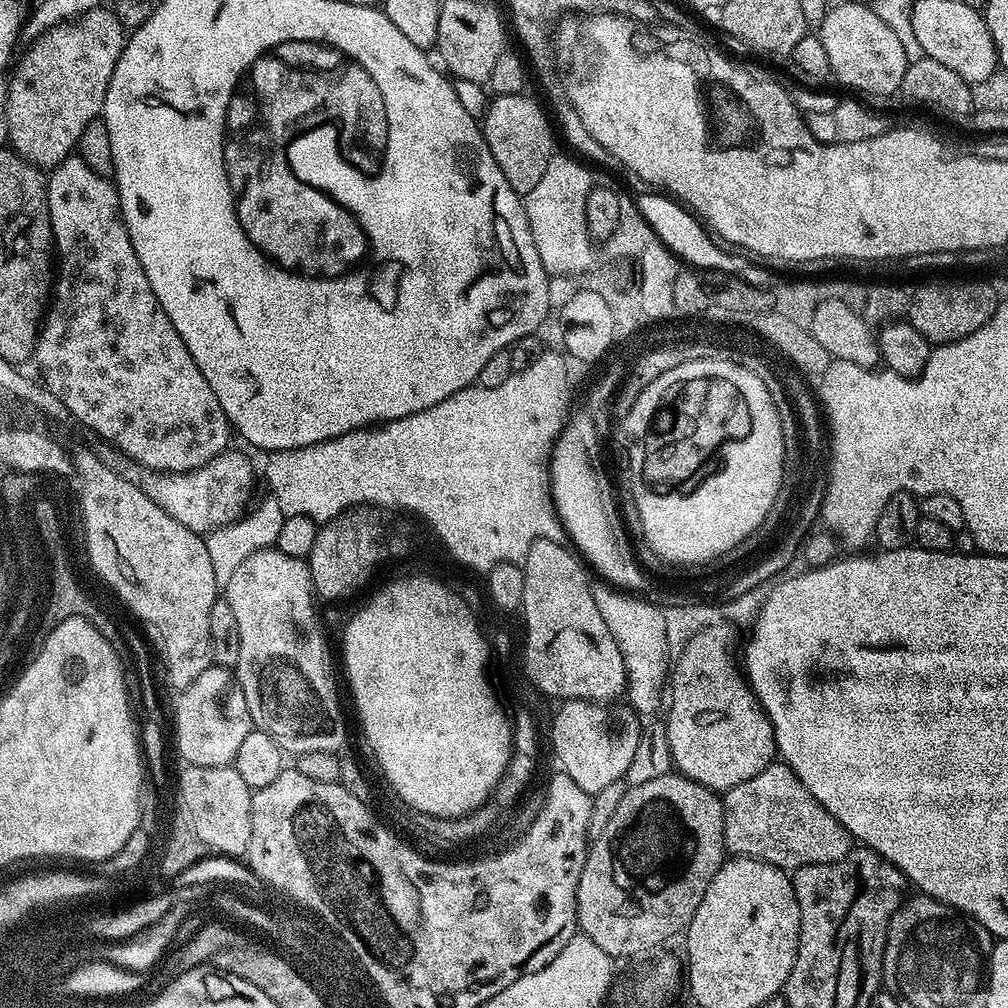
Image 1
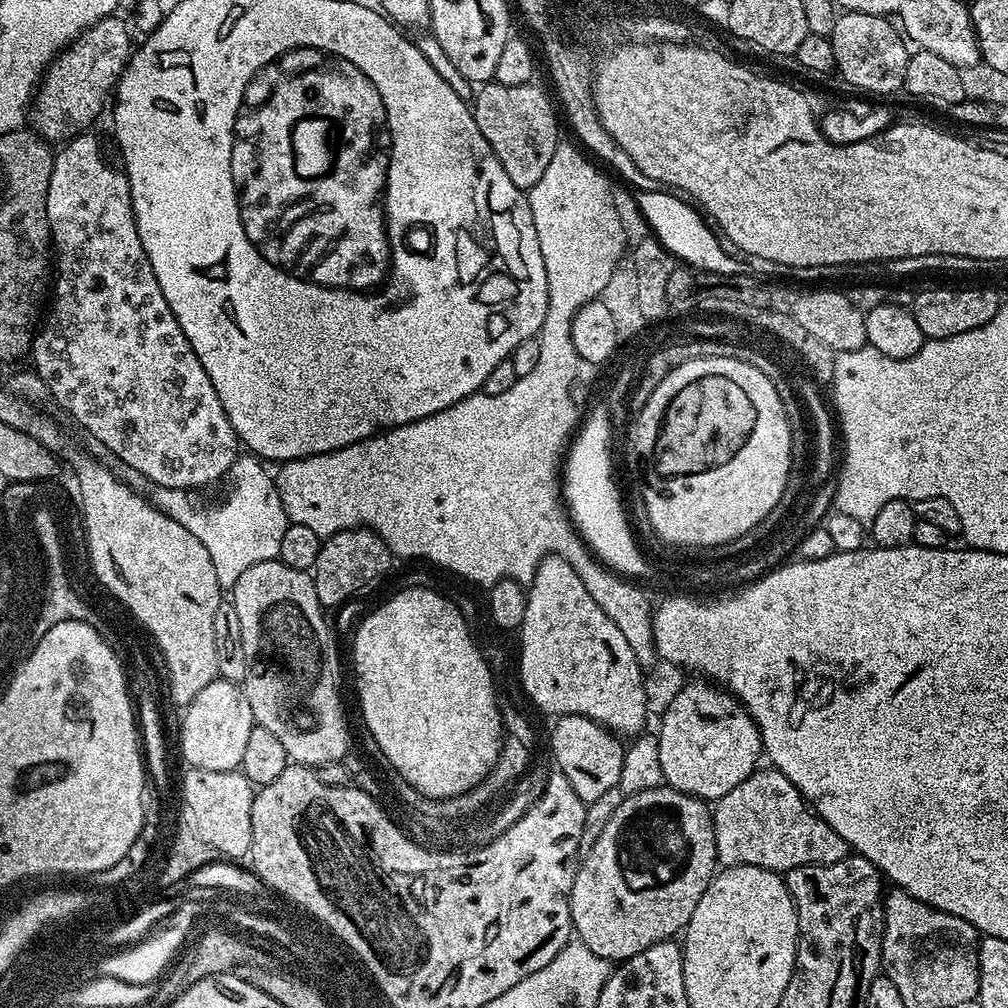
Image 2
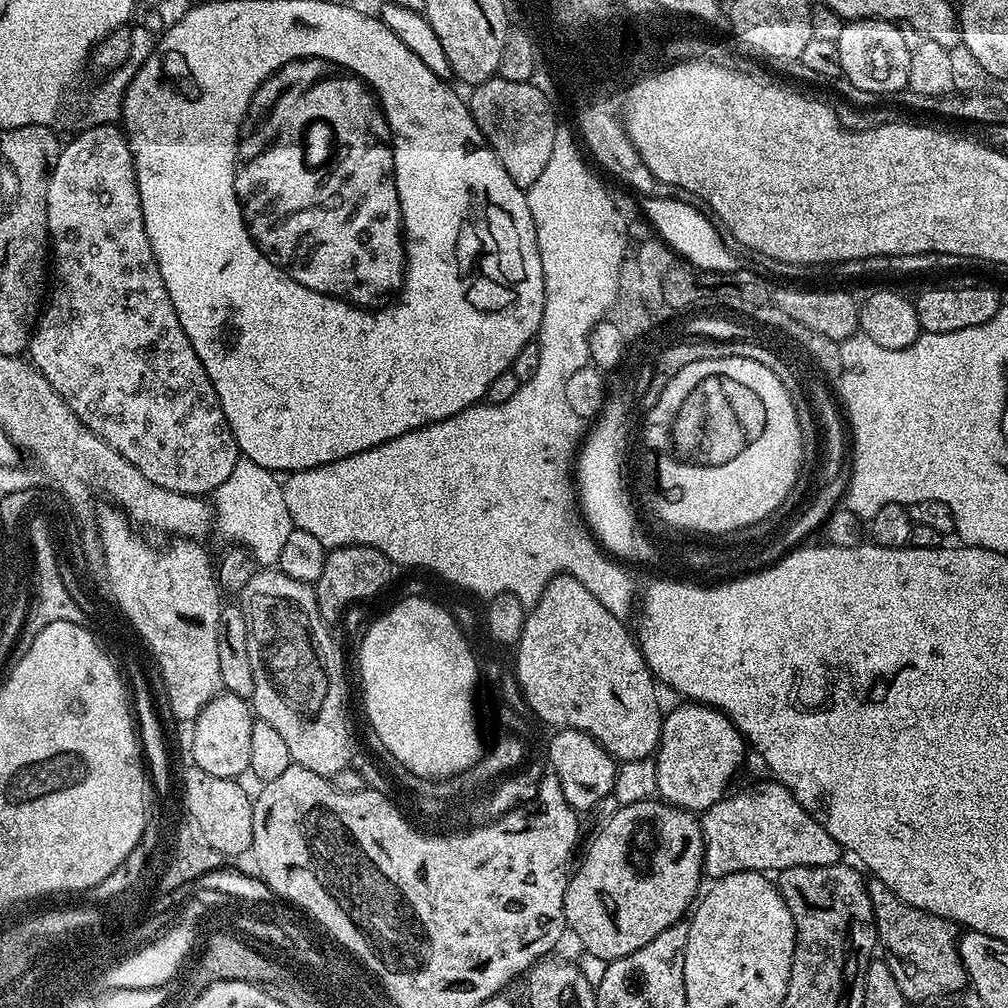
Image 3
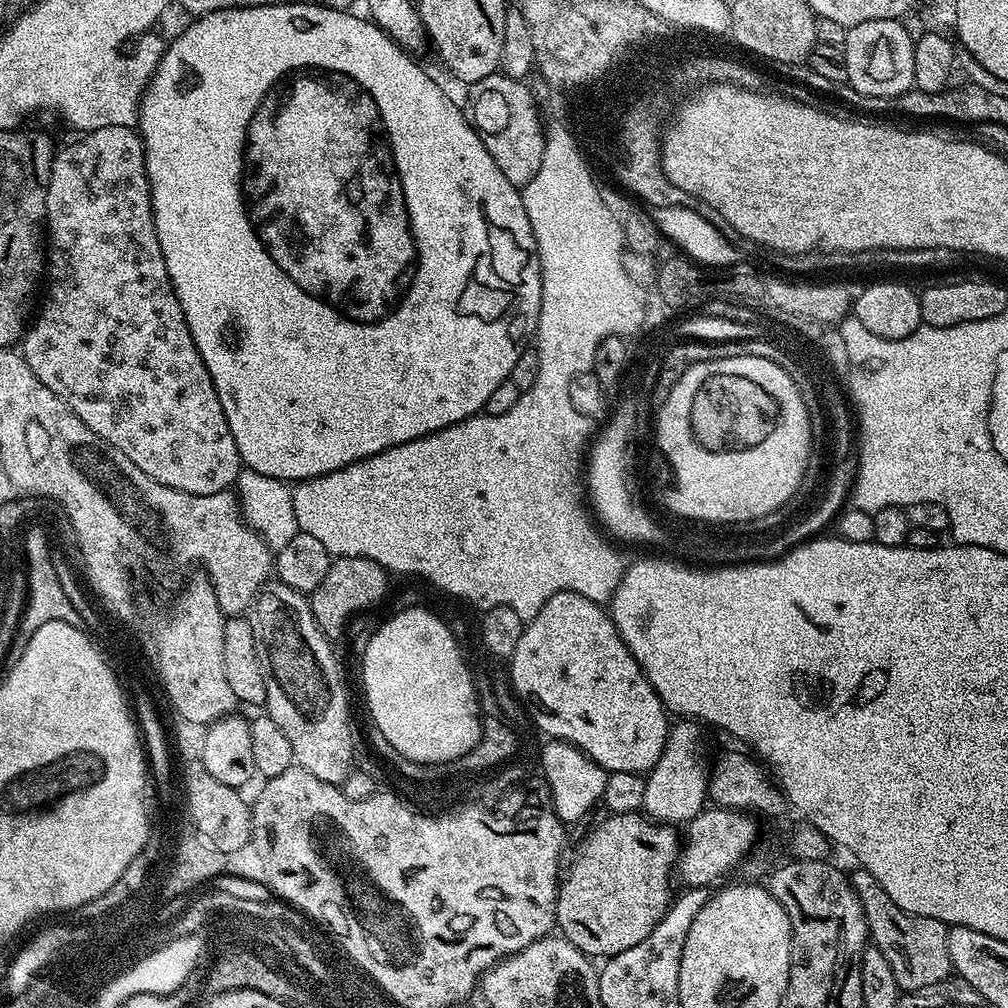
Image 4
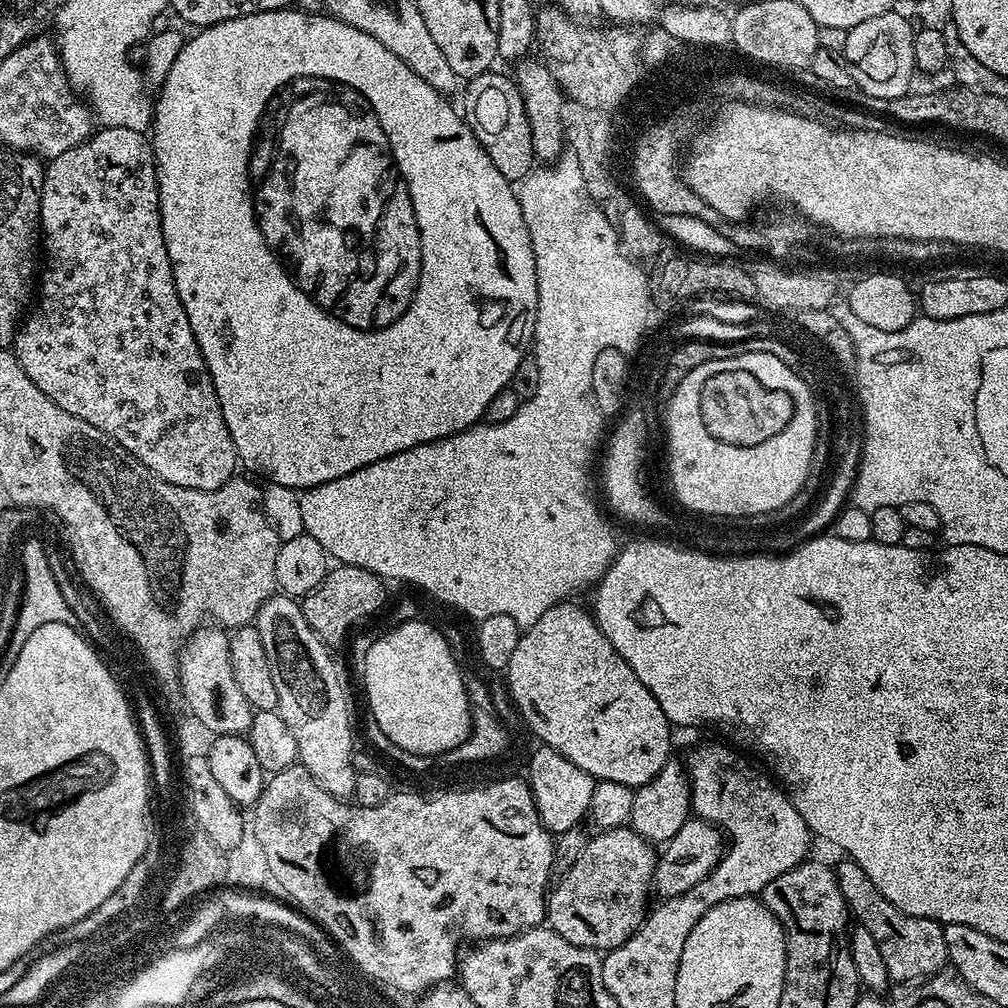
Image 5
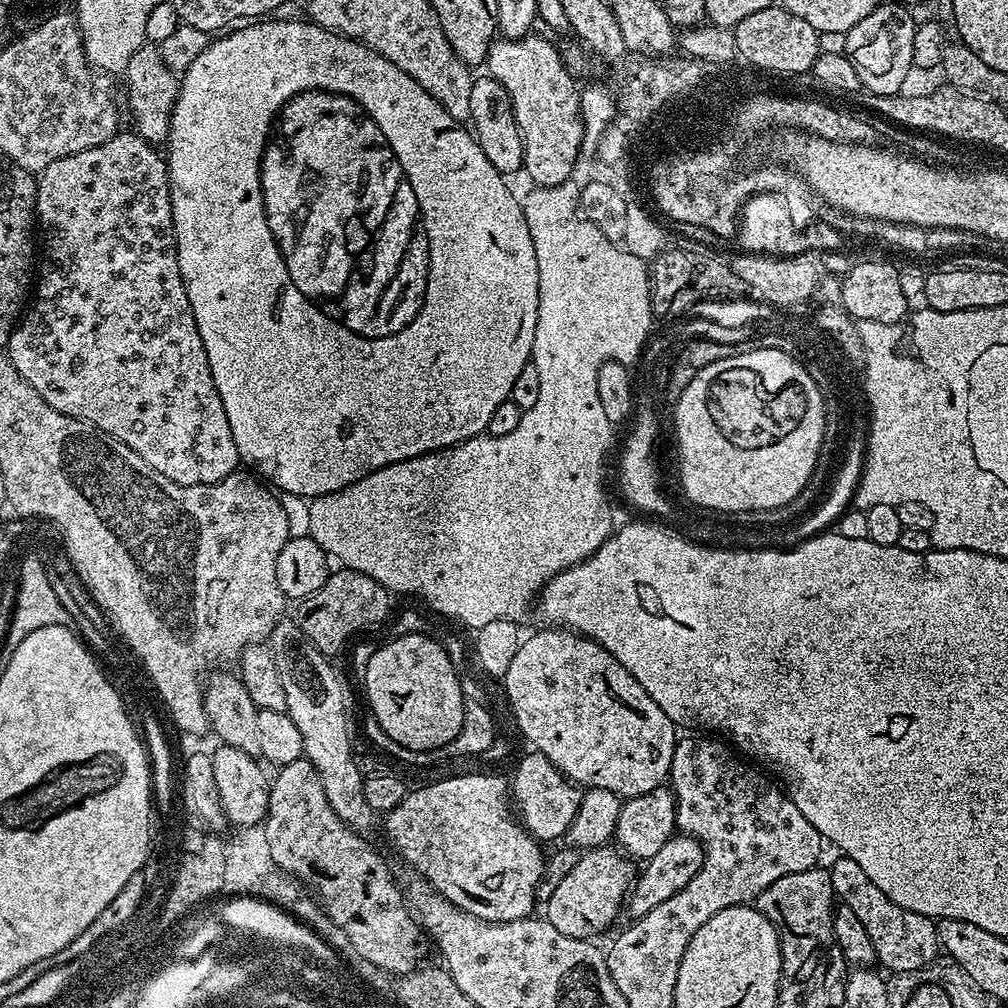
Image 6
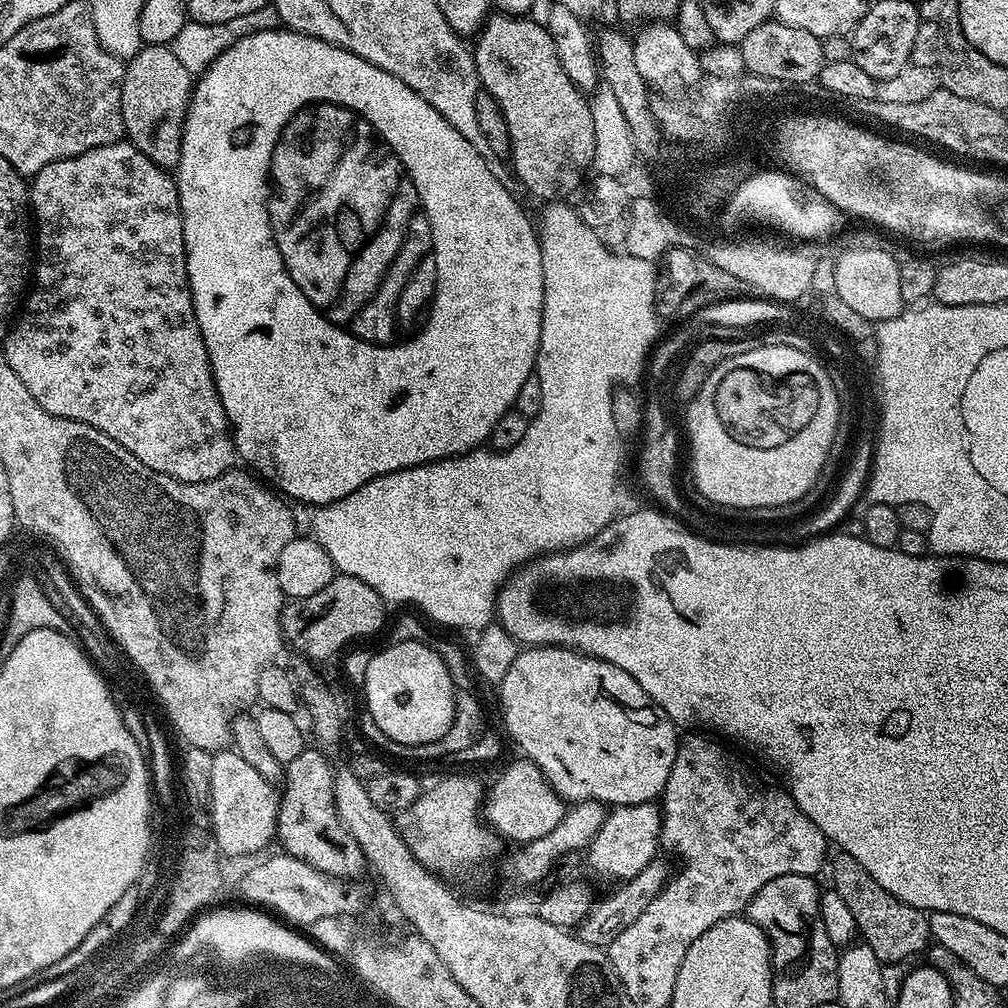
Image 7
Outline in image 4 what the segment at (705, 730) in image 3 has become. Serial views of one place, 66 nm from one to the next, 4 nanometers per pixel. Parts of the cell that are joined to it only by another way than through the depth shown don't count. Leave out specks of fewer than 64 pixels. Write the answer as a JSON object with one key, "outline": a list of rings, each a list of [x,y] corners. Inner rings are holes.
{"outline":[[[680,718],[669,727],[666,746],[646,776],[646,798],[642,809],[643,815],[653,819],[657,824],[684,826],[699,812],[704,811],[709,803],[708,778],[709,765],[700,764],[704,752],[700,749],[701,725],[695,720]]]}

